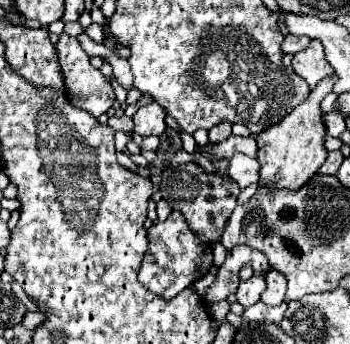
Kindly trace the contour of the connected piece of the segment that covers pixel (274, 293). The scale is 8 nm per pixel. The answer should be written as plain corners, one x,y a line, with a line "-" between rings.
271,269
271,271
265,275
265,281
267,281
267,289
263,291
261,301
267,303
267,305
281,305
283,299
285,299
285,289
287,289
285,275

